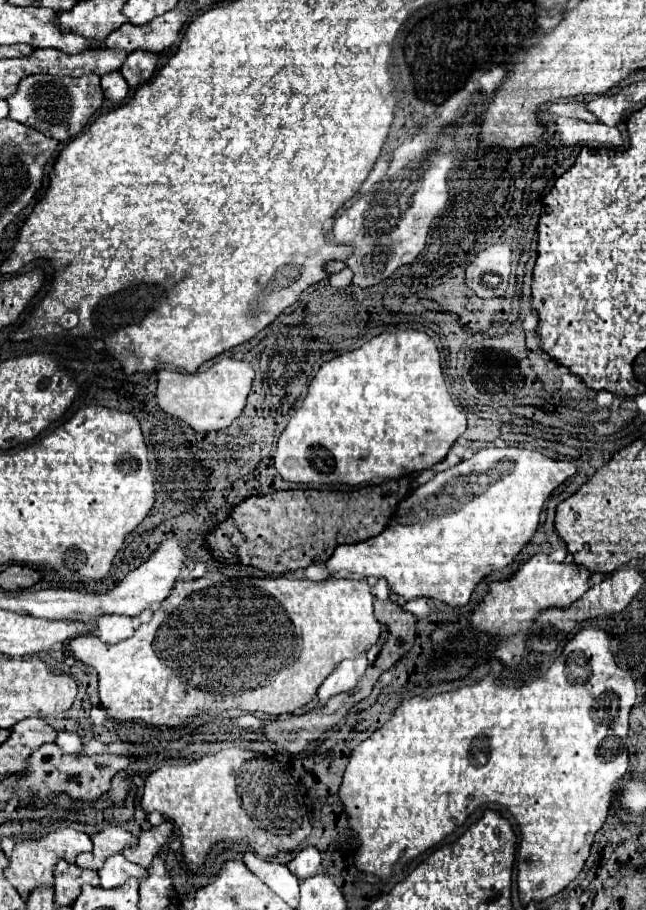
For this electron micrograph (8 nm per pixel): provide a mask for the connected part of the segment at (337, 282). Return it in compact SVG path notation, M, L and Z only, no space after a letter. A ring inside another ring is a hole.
M345 267L343 271L329 275L329 283L331 283L333 287L345 287L345 285L349 285L349 283L351 283L351 271Z

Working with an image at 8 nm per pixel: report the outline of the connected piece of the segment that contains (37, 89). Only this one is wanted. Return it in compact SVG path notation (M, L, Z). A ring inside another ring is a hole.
M31 75L25 77L19 83L19 89L15 95L11 95L7 99L9 103L9 117L13 121L19 121L31 129L41 131L47 137L55 137L57 141L67 141L73 139L75 135L79 135L83 131L83 127L89 123L89 119L93 117L93 113L101 107L103 103L103 89L99 85L99 75L83 75L83 77L55 77L55 75Z

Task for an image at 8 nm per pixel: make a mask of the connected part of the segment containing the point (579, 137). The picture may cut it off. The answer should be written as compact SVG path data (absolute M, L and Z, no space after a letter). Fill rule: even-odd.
M557 117L557 133L565 145L577 145L583 141L599 141L603 145L619 147L623 137L617 127L607 127L603 123L585 123L571 117Z

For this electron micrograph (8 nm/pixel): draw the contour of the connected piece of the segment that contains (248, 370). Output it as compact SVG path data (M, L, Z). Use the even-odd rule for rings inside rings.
M221 357L207 371L179 373L171 369L161 369L157 377L159 377L155 391L157 405L167 415L181 415L181 421L185 421L193 431L209 433L209 431L227 429L241 415L245 399L251 391L255 371L245 361Z

